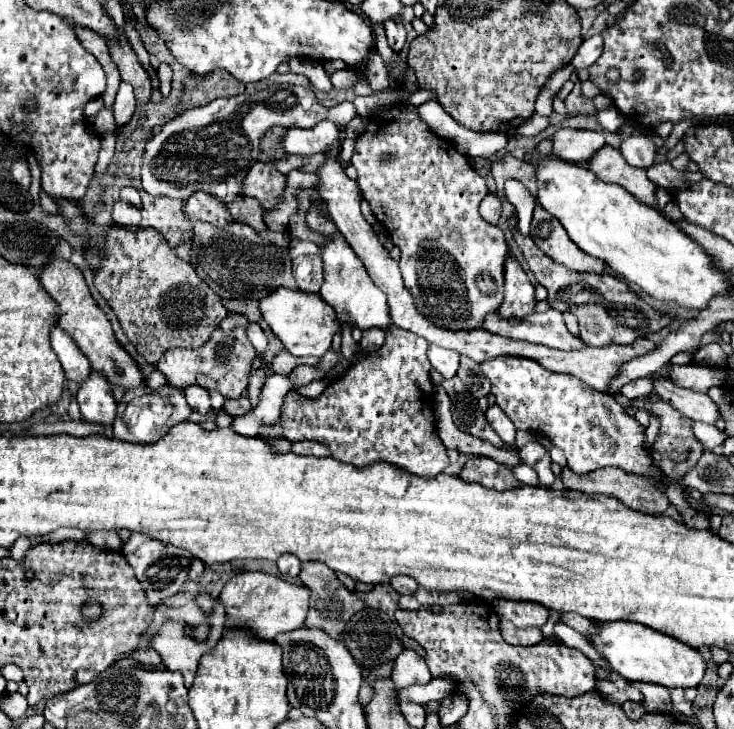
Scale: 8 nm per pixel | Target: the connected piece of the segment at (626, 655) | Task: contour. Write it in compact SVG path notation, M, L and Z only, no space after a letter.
M632 621L600 623L600 631L594 637L594 647L606 657L612 671L620 673L628 681L656 683L668 689L688 689L698 687L706 673L706 659L698 653L698 649Z

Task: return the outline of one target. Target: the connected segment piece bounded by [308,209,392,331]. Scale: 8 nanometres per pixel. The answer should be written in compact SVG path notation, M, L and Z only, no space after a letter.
M312 209L308 213L308 225L314 231L322 233L324 237L332 237L332 241L320 247L322 259L324 259L324 283L320 289L320 297L334 309L338 323L348 325L350 329L360 329L360 331L374 329L374 327L382 331L390 331L392 319L390 319L386 295L374 285L374 281L366 273L366 267L362 265L358 255L352 251L352 247L344 243L344 237L336 231L332 219L322 215L318 209Z

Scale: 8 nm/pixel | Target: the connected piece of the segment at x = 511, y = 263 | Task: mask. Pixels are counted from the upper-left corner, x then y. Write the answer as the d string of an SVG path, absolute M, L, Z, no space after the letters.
M506 257L504 263L504 301L500 315L524 317L534 313L534 285L528 281L524 269L514 257Z

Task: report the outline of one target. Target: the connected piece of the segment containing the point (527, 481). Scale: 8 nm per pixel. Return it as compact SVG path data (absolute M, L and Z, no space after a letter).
M520 465L520 467L514 467L514 475L520 477L520 483L524 485L530 485L530 487L540 487L538 483L538 475L532 471L532 467L528 465Z

